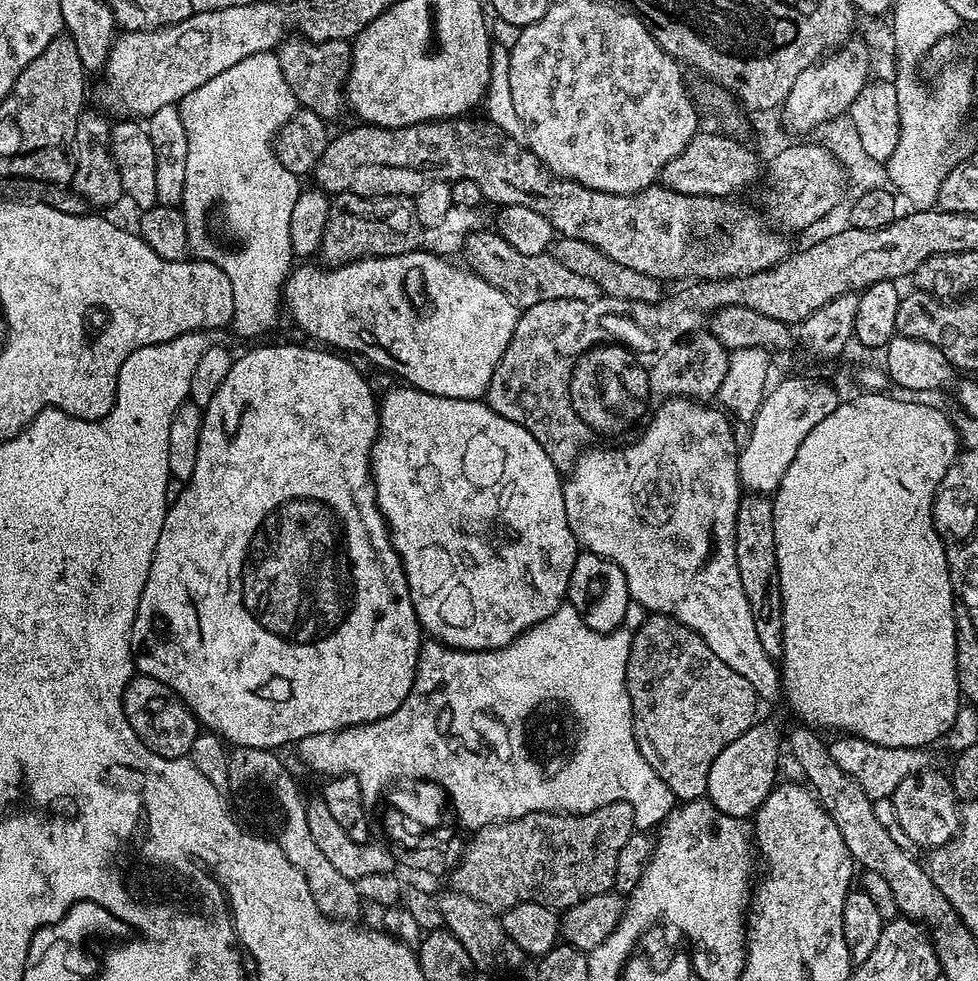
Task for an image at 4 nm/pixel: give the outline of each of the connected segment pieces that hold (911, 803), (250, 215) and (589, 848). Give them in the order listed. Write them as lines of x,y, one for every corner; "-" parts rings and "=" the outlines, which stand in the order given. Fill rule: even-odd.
921,770
902,778
890,797
902,830
906,830
910,842
914,842
920,850
940,848
951,842
960,831
960,808
951,779
945,773
943,776
940,772
928,771
=
270,51
254,54
250,58
242,58
242,62
238,62
238,66
230,66
230,70
222,70
222,74
218,74
218,78
210,78
210,82
206,82
206,86
198,86
198,90
186,94
186,98
180,100
178,107
182,118
182,127
186,130
186,186
184,187
182,211
186,218
189,253
197,260
205,260
218,266
226,274
226,278
230,278
230,288
234,292
235,304
230,325
231,331
236,331
240,336
264,336
275,326
276,319
280,316
280,308
282,312
282,293
290,275
290,269
294,264
292,247
290,246
290,213
294,210
294,202
298,202
302,185
293,172
286,170
286,166
282,166
282,162
278,162
274,141
280,127
298,111
298,103
290,86
287,85
286,78
283,77
277,53
-
212,220
216,224
221,224
225,234
232,239
233,248
229,252
227,246
212,233
=
619,800
613,804
602,806
598,810
590,810
589,812
577,812
575,814
561,814
559,812
531,812
522,818
514,818
513,820
504,820
501,824
487,824
485,828
475,829
472,841
469,842
468,848
463,849
462,855
457,859
456,867
450,873
451,891
461,892
470,898
474,898
474,902
482,902
491,908
493,912
500,914
506,908
513,908
522,902
538,902
544,904
548,908
563,910
574,906
578,902
582,902
586,898
590,898
594,894
602,894
612,888
614,882
614,874
618,866
618,850
622,850
622,846
626,846
626,838
630,838
634,831
634,813
632,807
626,802

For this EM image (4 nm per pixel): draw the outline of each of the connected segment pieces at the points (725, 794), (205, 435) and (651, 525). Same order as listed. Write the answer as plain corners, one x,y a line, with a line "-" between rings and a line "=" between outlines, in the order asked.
757,722
750,730
746,730
746,734
742,734
742,738
734,738
734,742
730,742
730,746
726,746
726,750
722,750
718,758
714,758
714,766
710,766
706,796
719,812
737,818
751,817
764,803
765,798
772,793
778,777
775,764
768,760
768,744
774,743
775,740
775,734
763,722
=
276,344
276,345
274,345
274,346
273,346
273,348
256,348
256,349
254,349
254,350
253,350
253,352
248,352
248,353
246,353
246,354
245,354
245,356
239,356
239,355
237,355
237,356
236,356
236,357
235,357
235,359
233,359
233,362
232,362
232,365
231,365
231,366
230,366
230,374
226,374
226,379
224,379
224,380
223,380
223,382
222,382
222,386
218,386
218,394
214,394
214,398
210,398
210,402
209,402
209,403
208,403
208,404
207,404
207,405
206,405
206,407
204,407
204,409
203,409
203,410
202,410
202,411
203,411
203,413
204,413
204,421
203,421
203,422
202,422
202,426
201,426
201,427
200,427
200,437
199,437
199,438
198,438
198,462
197,462
197,463
196,463
196,465
195,465
195,466
194,466
194,474
193,474
193,475
192,475
192,476
191,476
191,478
190,478
190,479
189,479
189,480
188,480
188,481
187,481
187,482
186,482
186,483
185,483
185,484
184,484
184,485
183,485
183,487
181,487
181,488
184,488
184,489
182,489
182,490
181,490
181,492
180,492
180,493
178,493
178,494
177,494
177,496
176,496
176,493
175,493
175,496
174,496
174,499
173,499
173,500
172,500
172,501
171,501
171,503
169,503
169,505
168,505
168,513
167,513
167,514
166,514
166,518
165,518
165,519
164,519
164,521
163,521
163,522
162,522
162,534
158,534
158,546
157,546
157,547
156,547
156,549
155,549
155,550
154,550
154,556
153,556
153,557
152,557
152,565
151,565
151,566
150,566
150,574
149,574
149,575
148,575
148,581
147,581
147,582
146,582
146,586
145,586
145,587
144,587
144,589
143,589
143,590
142,590
142,598
141,598
141,599
140,599
140,601
139,601
139,602
138,602
138,610
137,610
137,611
136,611
136,617
135,617
135,618
134,618
134,626
133,626
133,627
132,627
132,659
133,659
133,661
134,661
134,668
135,668
135,671
136,671
136,672
137,672
137,673
139,673
139,675
141,675
141,676
153,676
153,677
154,677
154,678
158,678
158,682
162,682
162,683
163,683
163,684
165,684
165,686
167,686
167,687
168,687
168,688
169,688
169,690
170,690
170,691
172,691
172,692
175,692
175,693
176,693
176,695
177,695
177,696
179,696
179,697
180,697
180,699
181,699
181,700
183,700
183,701
184,701
184,705
186,705
186,707
187,707
187,708
189,708
189,709
190,709
190,711
192,711
192,712
193,712
193,713
194,713
194,714
195,714
195,715
196,715
196,719
197,719
197,721
199,721
199,723
200,723
200,724
201,724
201,725
203,725
203,727
204,727
204,728
205,728
205,729
207,729
207,731
209,731
209,732
214,732
214,733
216,733
216,735
217,735
217,736
219,736
219,737
220,737
220,739
221,739
221,740
223,740
223,741
225,741
225,742
227,742
227,743
228,743
228,744
229,744
229,745
232,745
232,746
237,746
237,747
240,747
240,748
266,748
266,749
269,749
269,750
280,750
280,747
282,747
282,746
283,746
283,744
292,744
292,745
295,745
295,744
296,744
296,743
297,743
297,742
299,742
299,740
301,740
301,739
302,739
302,738
310,738
310,737
311,737
311,736
313,736
313,735
314,735
314,734
326,734
326,733
327,733
327,732
341,732
341,731
342,731
342,730
343,730
343,729
344,729
344,728
352,728
352,727
354,727
354,725
356,725
356,724
369,724
369,723
370,723
370,722
374,722
374,721
375,721
375,720
377,720
377,719
378,719
378,718
386,718
386,717
387,717
387,716
389,716
389,715
390,715
390,714
394,714
394,710
398,710
398,706
402,706
402,702
406,702
406,698
407,698
407,697
408,697
408,695
409,695
409,694
410,694
410,690
411,690
411,689
412,689
412,683
413,683
413,682
414,682
414,678
415,678
415,677
416,677
416,663
417,663
417,662
418,662
418,658
419,658
419,657
420,657
420,646
421,646
421,643
422,643
422,629
421,629
421,627
420,627
420,623
419,623
419,622
418,622
418,618
417,618
417,617
416,617
416,611
415,611
415,610
414,610
414,602
413,602
413,601
412,601
412,599
411,599
411,598
410,598
410,586
409,586
409,585
408,585
408,579
407,579
407,578
406,578
406,574
405,574
405,573
404,573
404,567
403,567
403,566
402,566
402,562
401,562
401,561
400,561
400,558
399,558
399,556
397,556
397,554
396,554
396,550
395,550
395,548
393,548
393,547
392,547
392,542
391,542
391,539
390,539
390,537
389,537
389,534
388,534
388,526
387,526
387,524
385,524
385,523
384,523
384,516
383,516
383,515
382,515
382,513
380,513
380,507
379,507
379,506
377,506
377,504
376,504
376,488
375,488
375,487
373,487
373,485
372,485
372,473
371,473
371,471
370,471
370,461
371,461
371,458
372,458
372,443
373,443
373,442
375,442
375,441
376,441
376,437
377,437
377,436
379,436
379,434
380,434
380,414
379,414
379,411
378,411
378,396
375,396
375,394
374,394
374,393
372,393
372,388
371,388
371,386
370,386
370,385
368,385
368,384
367,384
367,382
366,382
366,381
364,381
364,376
363,376
363,374
362,374
362,373
360,373
360,372
359,372
359,370
358,370
358,369
356,369
356,368
355,368
355,366
354,366
354,365
352,365
352,364
351,364
351,362
350,362
350,361
348,361
348,360
351,360
351,359
348,359
348,358
345,358
345,357
344,357
344,356
343,356
343,355
340,355
340,354
337,354
337,353
336,353
336,352
335,352
335,351
332,351
332,350
325,350
325,349
324,349
324,348
323,348
323,347
320,347
320,346
312,346
312,347
316,347
316,348
303,348
303,346
302,346
302,345
300,345
300,344
=
673,398
664,401
658,411
652,416
648,429
641,432
638,439
623,446
592,446
580,453
572,471
567,473
564,485
564,501
566,502
566,522
574,534
577,545
581,549
604,556
613,560
620,567
622,574
626,574
628,595
637,604
644,607
645,613
657,616
673,616
682,626
694,630
730,666
730,670
742,674
750,686
754,686
757,697
764,700
780,700
782,696
782,672
777,661
762,650
762,642
758,642
758,633
754,630
754,618
750,614
750,605
746,603
746,594
742,590
742,581
738,578
738,558
734,554
736,541
736,515
742,495
740,483
740,461
738,459
738,440
732,433
729,417
719,407
707,408
707,403
697,402
692,398

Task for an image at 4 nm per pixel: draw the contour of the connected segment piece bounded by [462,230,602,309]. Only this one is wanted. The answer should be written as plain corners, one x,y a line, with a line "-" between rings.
469,232
464,240
462,249
463,263
474,273
478,274
490,286
502,290
521,309
534,306
538,302
547,300
577,300
578,302
591,302
600,299
602,293
590,278
582,278
582,274
574,274
562,262
555,260
551,254
535,256
534,254
521,254
514,250
506,238
502,238
499,232

